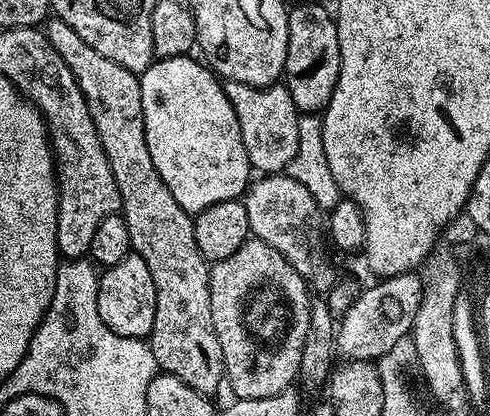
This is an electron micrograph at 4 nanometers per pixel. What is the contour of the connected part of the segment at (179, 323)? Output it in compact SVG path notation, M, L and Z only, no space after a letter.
M51 17L45 23L44 33L50 46L60 52L60 60L72 68L72 76L76 76L76 84L80 84L80 92L88 104L88 112L92 116L92 124L96 124L96 132L100 136L100 144L104 148L104 156L108 156L108 168L112 168L112 180L116 180L116 188L122 201L121 215L128 224L130 248L133 253L148 264L148 272L152 272L152 280L156 284L156 320L152 320L152 332L148 345L156 360L159 371L178 377L189 388L205 395L213 396L218 385L223 385L226 377L224 352L220 352L220 340L216 336L216 328L212 324L212 296L210 295L210 266L206 257L196 248L194 235L194 219L180 204L176 204L176 196L168 192L168 184L160 180L160 172L156 164L152 164L152 156L148 152L148 140L144 132L144 108L142 107L142 84L139 75L128 72L120 64L108 60L108 56L100 56L96 48L88 48L64 20Z

